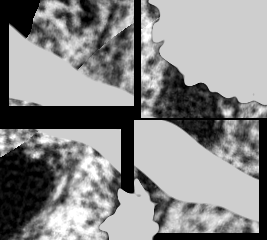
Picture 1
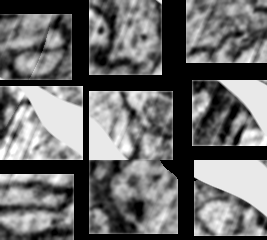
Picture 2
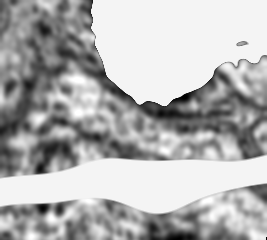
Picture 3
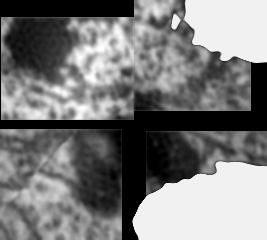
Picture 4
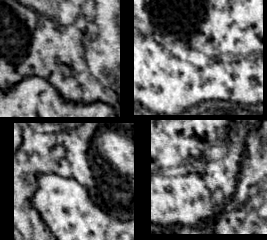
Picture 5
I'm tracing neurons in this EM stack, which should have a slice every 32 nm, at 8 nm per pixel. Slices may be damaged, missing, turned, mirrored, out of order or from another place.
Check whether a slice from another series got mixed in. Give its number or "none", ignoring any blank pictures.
2

